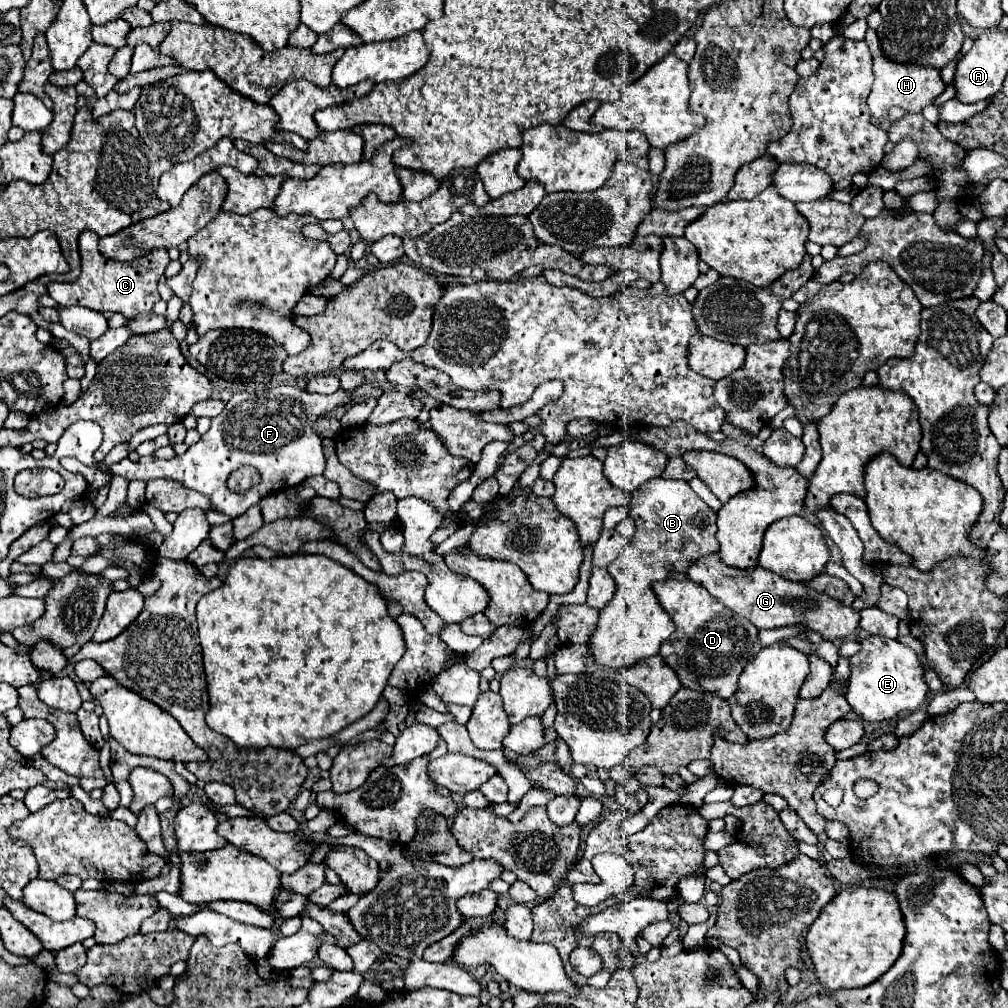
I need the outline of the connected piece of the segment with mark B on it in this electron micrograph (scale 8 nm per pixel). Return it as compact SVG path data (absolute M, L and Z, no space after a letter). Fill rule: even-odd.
M652 478L632 492L630 516L636 522L636 534L624 552L608 566L616 580L614 598L600 610L598 626L586 642L592 660L602 668L626 668L642 658L658 654L662 642L674 626L666 610L658 604L650 584L664 580L670 570L686 572L690 562L718 552L716 514L684 480Z

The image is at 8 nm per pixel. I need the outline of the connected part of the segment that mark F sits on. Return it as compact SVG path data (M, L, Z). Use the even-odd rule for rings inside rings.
M288 384L264 390L260 394L240 392L230 398L220 416L212 418L210 430L194 446L190 446L186 454L174 456L170 460L140 456L138 462L132 462L130 458L124 458L118 464L108 466L106 472L110 472L112 476L122 476L128 482L148 482L156 478L174 480L188 490L204 494L210 500L214 512L238 518L260 498L278 492L280 488L294 488L306 478L324 472L326 462L322 452L322 438L312 430L312 424L320 416L346 406L354 396L354 390L336 390L330 396L310 394L306 390L300 390L296 394L296 386ZM242 466L256 468L260 472L260 484L252 486L246 492L232 492L226 486L226 480L234 470Z

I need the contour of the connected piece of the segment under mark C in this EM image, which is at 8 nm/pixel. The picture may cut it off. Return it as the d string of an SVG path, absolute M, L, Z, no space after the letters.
M90 230L80 236L78 240L80 258L82 258L80 278L74 282L64 282L64 284L52 282L48 284L48 294L60 306L86 306L96 312L120 312L128 322L140 314L150 314L152 306L160 300L156 284L158 284L158 278L164 276L164 270L170 262L168 252L164 248L158 248L132 262L116 262L100 254L98 240L100 240L98 234L92 234Z

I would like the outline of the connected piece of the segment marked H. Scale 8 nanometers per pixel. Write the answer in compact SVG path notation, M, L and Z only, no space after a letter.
M868 30L864 40L866 40L866 44L872 52L872 58L874 58L874 66L872 66L874 84L872 84L872 92L868 96L868 108L870 108L872 118L886 116L892 106L900 106L906 112L920 112L924 106L932 104L932 100L938 94L942 94L946 90L946 84L944 84L938 68L918 66L918 64L902 64L902 62L896 62L892 58L888 58L882 50L882 44L880 44L880 38L878 38L876 30Z

